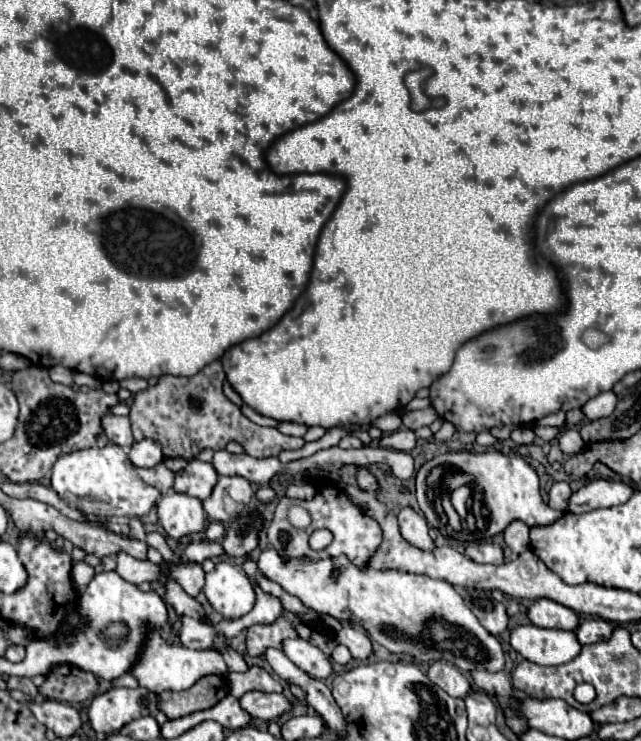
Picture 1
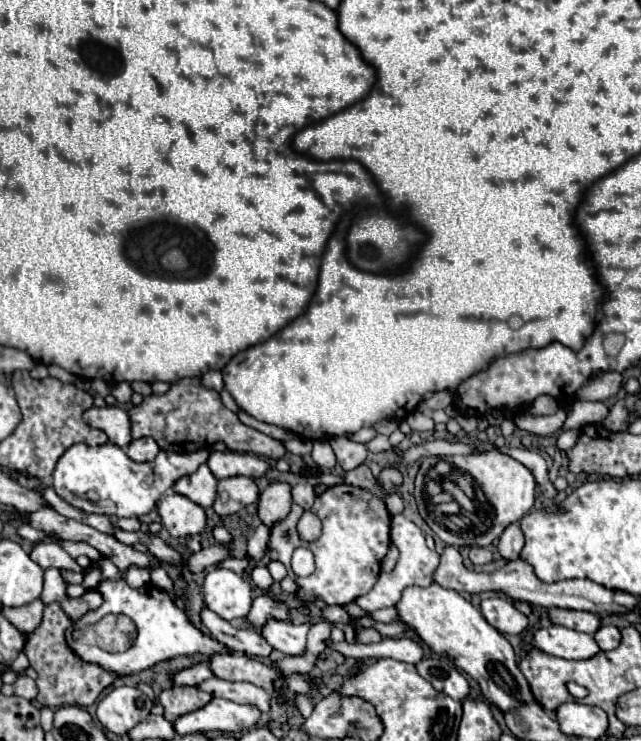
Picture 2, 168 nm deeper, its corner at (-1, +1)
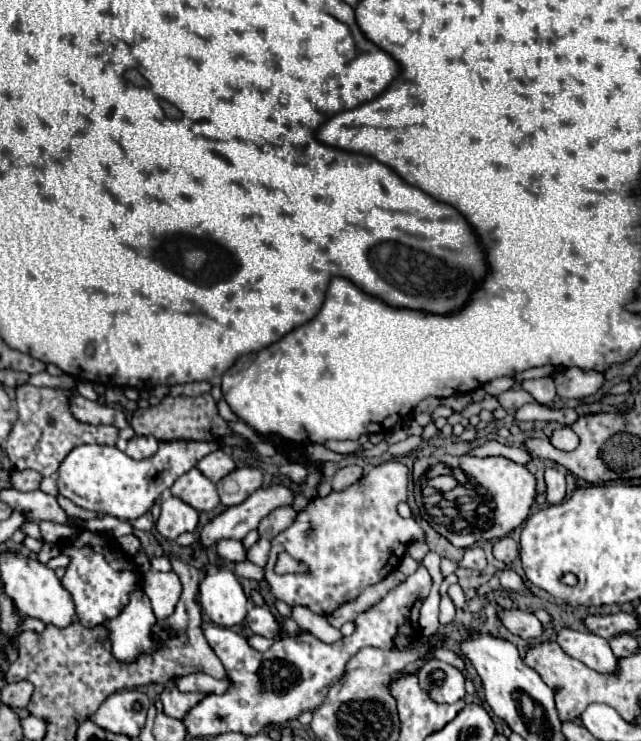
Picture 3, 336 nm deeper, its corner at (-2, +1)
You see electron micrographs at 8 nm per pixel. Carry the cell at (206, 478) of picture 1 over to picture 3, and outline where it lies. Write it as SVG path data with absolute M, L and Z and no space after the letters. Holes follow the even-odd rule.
M192 468L184 476L180 476L170 488L170 492L192 508L196 508L198 512L214 510L220 504L216 484L212 484L198 468Z

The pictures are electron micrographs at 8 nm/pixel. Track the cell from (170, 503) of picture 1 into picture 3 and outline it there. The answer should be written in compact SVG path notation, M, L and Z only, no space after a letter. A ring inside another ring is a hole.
M168 496L162 502L162 512L156 522L156 530L164 538L176 540L184 532L194 532L196 526L198 526L198 512L190 504L182 502L176 496Z

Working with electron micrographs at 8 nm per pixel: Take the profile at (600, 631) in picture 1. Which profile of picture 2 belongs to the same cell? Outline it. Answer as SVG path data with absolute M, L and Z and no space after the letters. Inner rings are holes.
M601 626L593 638L601 650L615 650L621 644L621 632L615 626Z

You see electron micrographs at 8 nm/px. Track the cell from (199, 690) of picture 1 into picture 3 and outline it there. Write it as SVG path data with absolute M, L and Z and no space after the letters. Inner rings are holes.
M174 684L166 686L164 692L160 694L160 700L164 704L164 714L168 714L172 718L178 718L178 720L182 720L186 716L186 712L190 708L194 708L202 698L204 698L204 694L180 692L180 690L176 690Z

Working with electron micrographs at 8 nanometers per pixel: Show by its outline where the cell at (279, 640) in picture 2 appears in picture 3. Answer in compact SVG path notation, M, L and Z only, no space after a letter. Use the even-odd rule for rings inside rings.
M250 606L248 608L248 616L246 616L246 622L250 626L250 630L254 634L260 634L264 638L276 638L280 634L280 626L278 626L278 620L276 616L268 610L268 608L262 608L262 606Z

